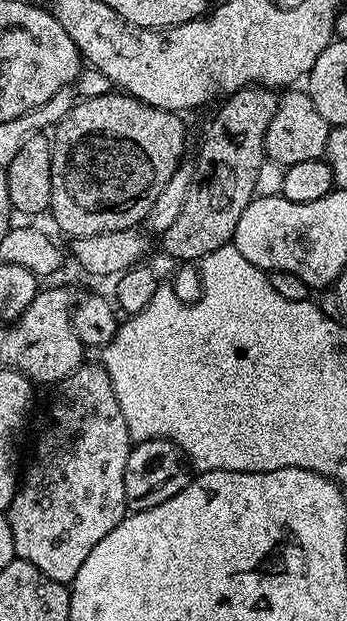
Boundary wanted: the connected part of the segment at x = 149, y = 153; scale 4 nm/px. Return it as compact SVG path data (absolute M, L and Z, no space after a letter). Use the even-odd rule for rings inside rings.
M110 92L114 93L98 93L95 97L88 98L87 101L79 100L70 110L70 114L63 121L53 126L52 129L52 144L50 147L50 154L52 155L52 199L50 200L48 213L49 216L54 216L59 231L67 233L67 238L70 239L100 235L104 231L124 231L141 226L145 222L152 203L156 203L156 195L160 195L160 191L164 191L164 183L168 183L168 179L172 179L172 175L184 161L182 148L186 145L186 125L181 121L183 118L179 114L169 113L163 109L146 105L143 101L137 101L128 93Z

